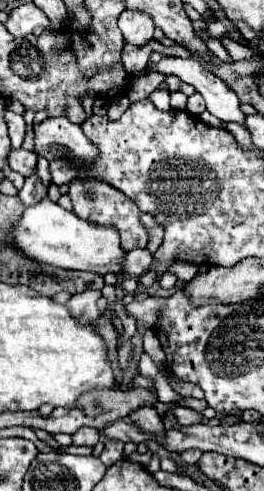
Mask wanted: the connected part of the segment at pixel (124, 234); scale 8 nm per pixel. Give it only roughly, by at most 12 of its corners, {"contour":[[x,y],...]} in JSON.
{"contour":[[99,179],[69,185],[73,211],[115,225],[125,251],[145,249],[141,211]]}

